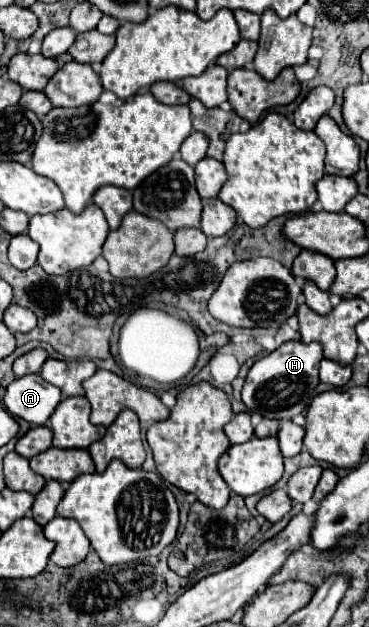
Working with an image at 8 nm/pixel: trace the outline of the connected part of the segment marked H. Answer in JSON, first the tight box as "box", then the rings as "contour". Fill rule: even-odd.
{"box":[243,341,323,419],"contour":[[[285,341],[273,353],[253,363],[243,385],[243,403],[249,411],[261,413],[267,419],[291,419],[297,413],[303,413],[315,397],[315,387],[319,385],[321,359],[323,347],[319,343]]]}

